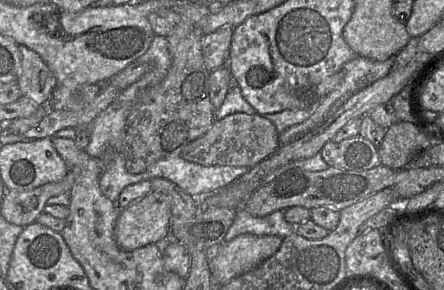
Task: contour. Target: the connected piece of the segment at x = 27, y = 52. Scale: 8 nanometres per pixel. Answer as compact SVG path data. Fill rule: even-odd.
M18 46L21 53L18 78L21 97L31 100L37 106L42 106L50 100L58 85L57 79L39 54L26 46Z

